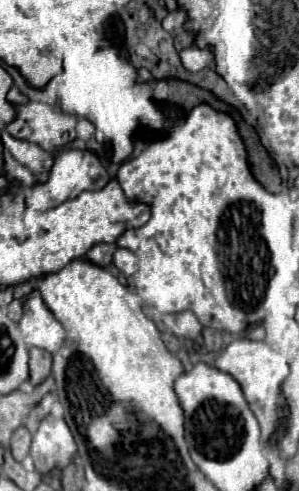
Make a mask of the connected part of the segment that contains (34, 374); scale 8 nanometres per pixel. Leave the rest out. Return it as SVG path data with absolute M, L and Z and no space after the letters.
M29 352L29 380L33 384L43 382L51 374L53 356L41 356L43 352Z

